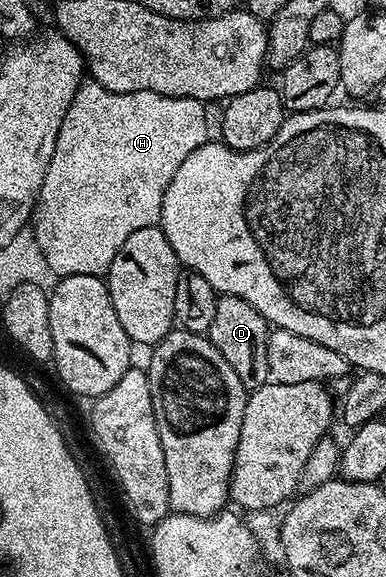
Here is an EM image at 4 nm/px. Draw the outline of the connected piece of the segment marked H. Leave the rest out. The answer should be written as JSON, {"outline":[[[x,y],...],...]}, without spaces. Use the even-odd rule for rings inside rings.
{"outline":[[[94,81],[81,85],[66,112],[66,116],[62,120],[62,128],[58,132],[58,144],[54,144],[54,154],[51,156],[50,167],[47,169],[43,184],[40,186],[36,209],[32,217],[32,229],[37,244],[39,244],[42,254],[46,257],[49,267],[57,274],[59,279],[66,276],[107,275],[114,256],[118,256],[118,248],[122,248],[122,244],[126,244],[128,237],[141,230],[141,228],[150,228],[159,223],[162,200],[166,196],[166,188],[170,184],[170,180],[174,180],[174,172],[178,172],[182,160],[186,160],[186,156],[190,156],[190,152],[194,152],[199,146],[209,141],[208,133],[206,132],[204,108],[205,103],[193,98],[171,98],[165,94],[155,94],[149,90],[146,92],[119,94],[102,88]]]}

